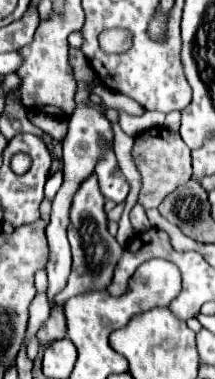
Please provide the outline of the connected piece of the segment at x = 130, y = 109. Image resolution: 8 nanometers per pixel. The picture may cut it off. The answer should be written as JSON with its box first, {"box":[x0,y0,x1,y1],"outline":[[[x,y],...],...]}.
{"box":[94,87,144,115],"outline":[[[96,87],[94,93],[98,93],[102,97],[102,103],[110,109],[116,109],[116,111],[124,111],[128,115],[142,115],[144,113],[144,107],[140,107],[136,101],[132,101],[130,97],[126,95],[120,95],[120,93],[114,93],[106,87]]]}

